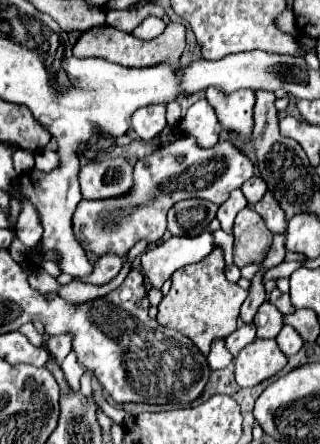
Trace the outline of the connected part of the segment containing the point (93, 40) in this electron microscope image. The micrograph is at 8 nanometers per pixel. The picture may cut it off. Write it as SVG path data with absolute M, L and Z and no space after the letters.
M169 23L167 29L151 41L137 39L135 35L119 31L109 25L101 25L101 27L93 27L79 35L73 47L73 55L75 57L101 57L101 59L119 63L123 67L153 67L157 63L169 63L171 67L177 67L183 49L185 49L185 25L183 23Z

